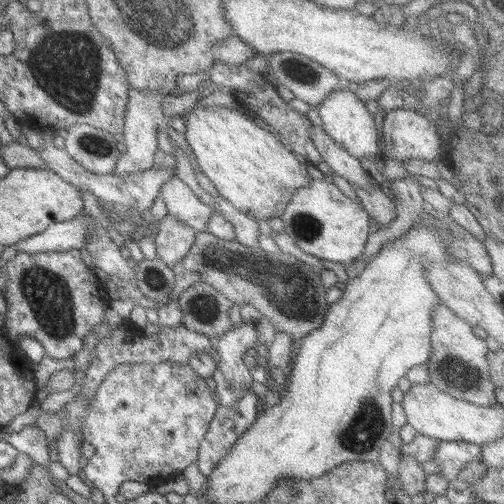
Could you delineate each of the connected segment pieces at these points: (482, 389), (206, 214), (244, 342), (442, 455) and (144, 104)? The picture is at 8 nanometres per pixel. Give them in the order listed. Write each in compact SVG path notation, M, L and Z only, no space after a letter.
M438 304L431 313L430 356L427 372L428 382L441 392L467 401L469 404L489 406L495 403L493 383L489 378L489 366L486 354L490 346L483 339L475 337L471 326L466 321L455 316L448 308Z
M173 177L166 180L158 191L158 196L167 208L167 215L189 226L195 234L207 233L207 221L213 212L205 204L201 204L185 183Z
M242 322L233 325L225 334L212 338L210 341L218 356L218 363L215 363L212 374L213 382L215 382L215 394L217 395L216 404L223 408L234 408L237 401L250 390L252 376L241 358L247 354L247 350L257 349L257 330L253 322Z
M440 441L434 450L432 460L439 465L440 471L437 474L449 483L456 478L458 470L477 459L479 455L480 448L477 445Z
M147 89L144 91L129 90L124 114L124 125L121 132L123 135L122 150L114 169L110 172L112 175L121 176L141 172L151 167L154 163L155 156L158 153L156 132L160 129L165 130L169 120L161 111L161 102L164 97L161 93L148 91Z

